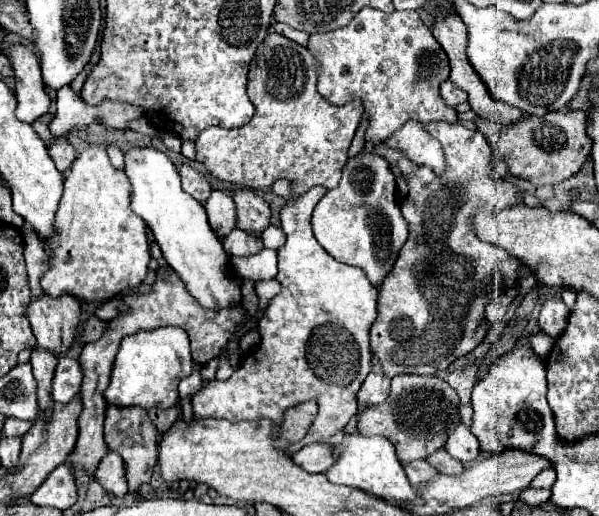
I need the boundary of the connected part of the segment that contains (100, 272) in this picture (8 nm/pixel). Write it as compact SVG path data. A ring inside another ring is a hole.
M88 144L66 172L54 234L44 242L50 268L42 274L40 286L48 296L70 294L80 302L102 302L142 284L148 274L150 246L146 222L132 212L130 198L130 182L110 164L106 148Z

